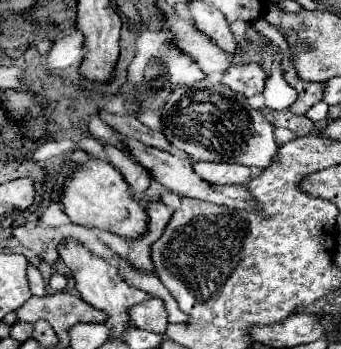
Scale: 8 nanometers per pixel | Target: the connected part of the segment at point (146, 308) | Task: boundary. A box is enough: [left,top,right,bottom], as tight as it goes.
[131,298,167,332]

